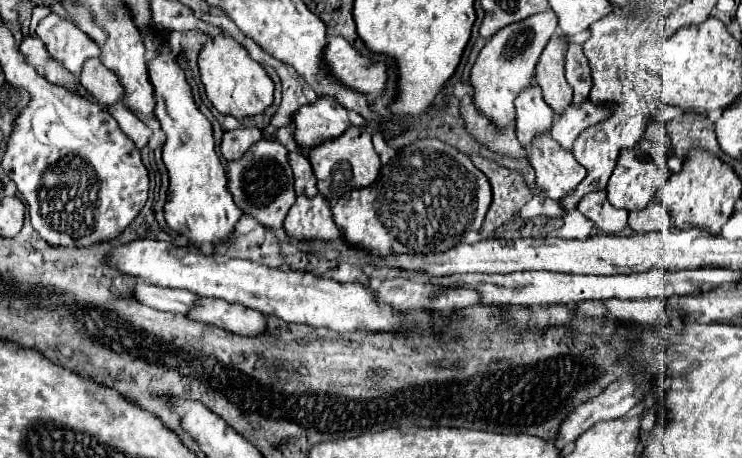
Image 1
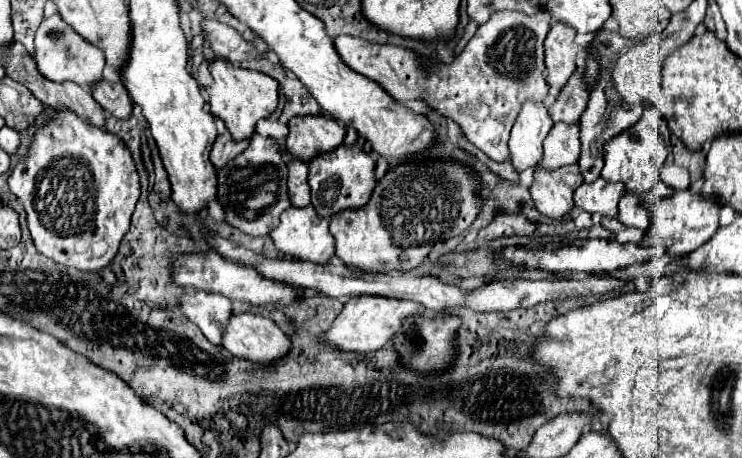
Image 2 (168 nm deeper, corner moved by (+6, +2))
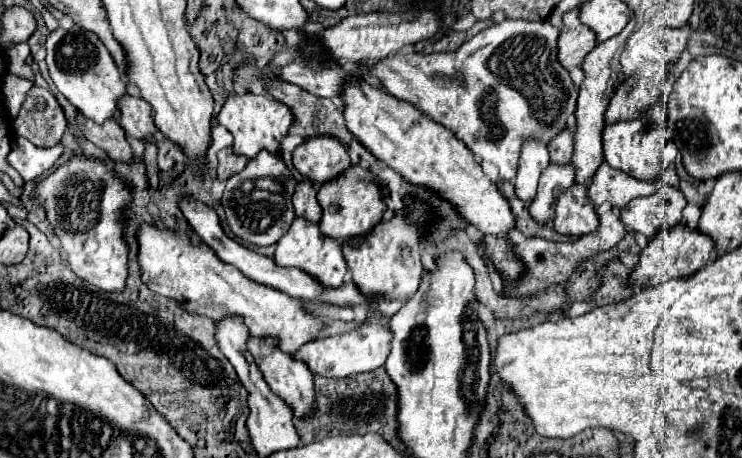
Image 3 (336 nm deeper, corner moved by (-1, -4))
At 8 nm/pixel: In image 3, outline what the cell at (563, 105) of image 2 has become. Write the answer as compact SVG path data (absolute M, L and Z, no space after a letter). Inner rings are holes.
M566 128L558 136L554 136L548 144L548 152L550 152L550 162L560 162L560 164L570 162L574 152L574 130Z

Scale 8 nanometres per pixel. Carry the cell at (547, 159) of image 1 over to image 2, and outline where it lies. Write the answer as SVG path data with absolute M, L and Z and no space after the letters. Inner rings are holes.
M577 164L563 166L561 170L535 170L531 190L537 210L553 220L567 216L573 210L573 192L583 184Z

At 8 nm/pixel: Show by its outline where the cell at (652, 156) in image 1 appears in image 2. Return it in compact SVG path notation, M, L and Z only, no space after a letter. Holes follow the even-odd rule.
M651 92L651 98L645 100L647 102L645 110L634 110L634 117L638 121L635 126L623 130L615 138L611 138L607 144L603 144L605 166L601 170L601 176L607 178L607 182L623 182L625 190L633 194L647 192L659 182L659 170L669 154L662 132L667 133L668 137L671 133L661 112L652 106L652 97L655 97L655 92Z

